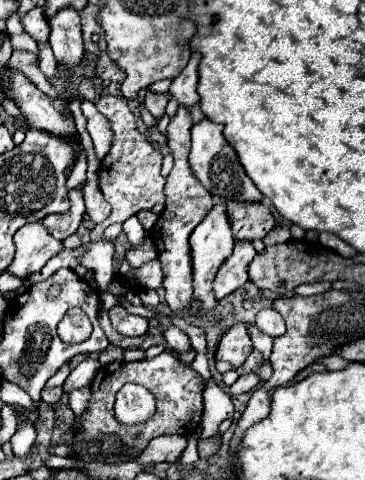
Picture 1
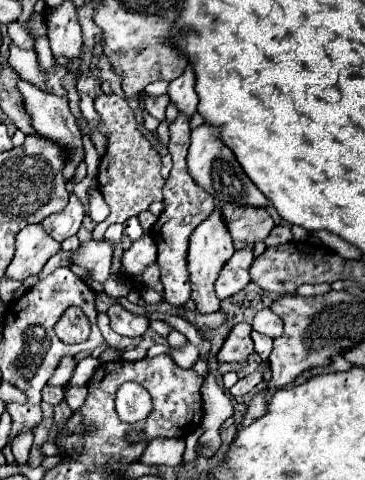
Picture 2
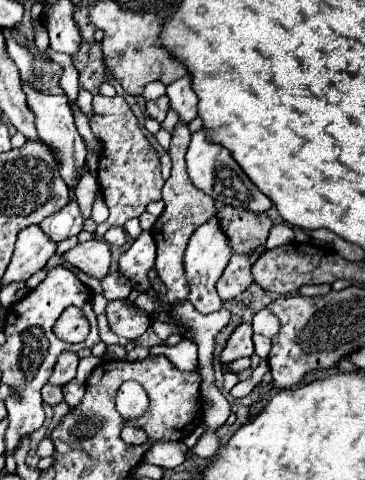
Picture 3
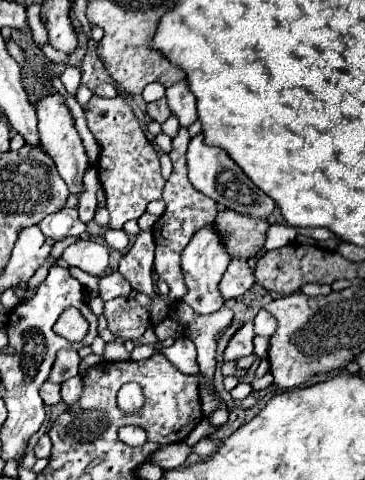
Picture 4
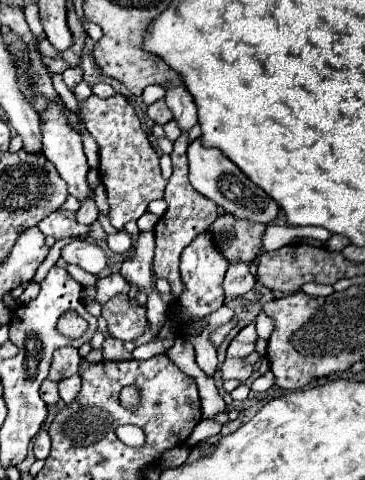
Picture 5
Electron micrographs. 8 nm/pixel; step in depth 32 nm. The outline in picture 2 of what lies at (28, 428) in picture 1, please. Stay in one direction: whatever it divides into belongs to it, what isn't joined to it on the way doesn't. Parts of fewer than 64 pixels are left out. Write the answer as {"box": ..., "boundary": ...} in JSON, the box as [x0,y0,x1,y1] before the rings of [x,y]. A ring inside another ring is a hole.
{"box":[12,430,34,464],"boundary":[[[22,430],[12,438],[12,452],[14,452],[14,456],[20,464],[28,462],[32,442],[34,442],[34,432],[32,430]]]}

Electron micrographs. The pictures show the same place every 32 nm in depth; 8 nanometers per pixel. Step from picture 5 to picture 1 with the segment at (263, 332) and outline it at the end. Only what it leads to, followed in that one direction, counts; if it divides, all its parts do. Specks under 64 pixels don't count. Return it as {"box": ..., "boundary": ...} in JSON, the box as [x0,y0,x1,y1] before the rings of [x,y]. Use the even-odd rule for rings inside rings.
{"box":[256,308,286,336],"boundary":[[[274,308],[260,310],[256,314],[256,326],[270,336],[280,336],[280,334],[284,334],[284,328],[286,328],[282,316],[278,316],[278,312]]]}

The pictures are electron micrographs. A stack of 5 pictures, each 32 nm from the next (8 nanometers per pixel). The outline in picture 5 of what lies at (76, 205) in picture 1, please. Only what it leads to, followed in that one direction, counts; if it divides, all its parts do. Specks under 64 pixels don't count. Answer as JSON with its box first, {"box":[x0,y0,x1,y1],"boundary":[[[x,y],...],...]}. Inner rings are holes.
{"box":[38,210,91,240],"boundary":[[[57,210],[38,224],[38,228],[42,230],[44,236],[52,236],[56,240],[68,238],[68,236],[82,236],[91,231],[89,225],[82,225],[76,222],[76,212],[70,210]]]}

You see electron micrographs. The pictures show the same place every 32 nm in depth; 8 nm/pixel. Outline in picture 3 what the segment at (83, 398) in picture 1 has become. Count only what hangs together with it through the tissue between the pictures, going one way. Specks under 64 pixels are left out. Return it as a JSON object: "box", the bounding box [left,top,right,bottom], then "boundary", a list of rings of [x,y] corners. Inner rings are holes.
{"box":[62,380,84,408],"boundary":[[[70,380],[68,384],[62,386],[62,392],[64,392],[64,402],[70,408],[76,408],[76,404],[80,404],[80,400],[84,398],[84,384],[78,384],[78,382]]]}

